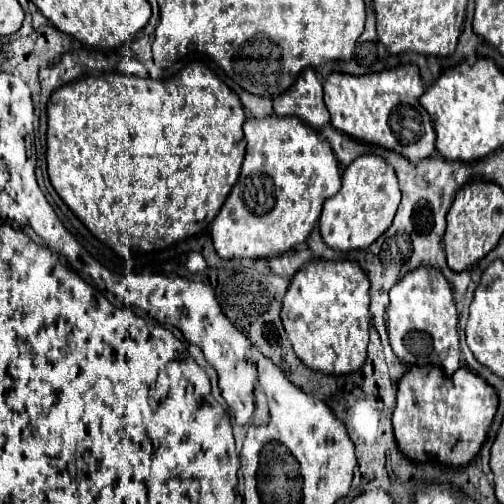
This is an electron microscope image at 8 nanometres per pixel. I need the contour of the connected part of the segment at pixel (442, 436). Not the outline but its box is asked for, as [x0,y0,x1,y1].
[392,365,498,467]

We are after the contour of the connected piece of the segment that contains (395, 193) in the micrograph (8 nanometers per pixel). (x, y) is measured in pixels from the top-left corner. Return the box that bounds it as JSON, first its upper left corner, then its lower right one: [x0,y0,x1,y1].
[320,155,400,251]

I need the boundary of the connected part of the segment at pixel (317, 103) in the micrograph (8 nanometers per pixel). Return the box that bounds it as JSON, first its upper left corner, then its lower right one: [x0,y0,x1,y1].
[274,69,330,129]

